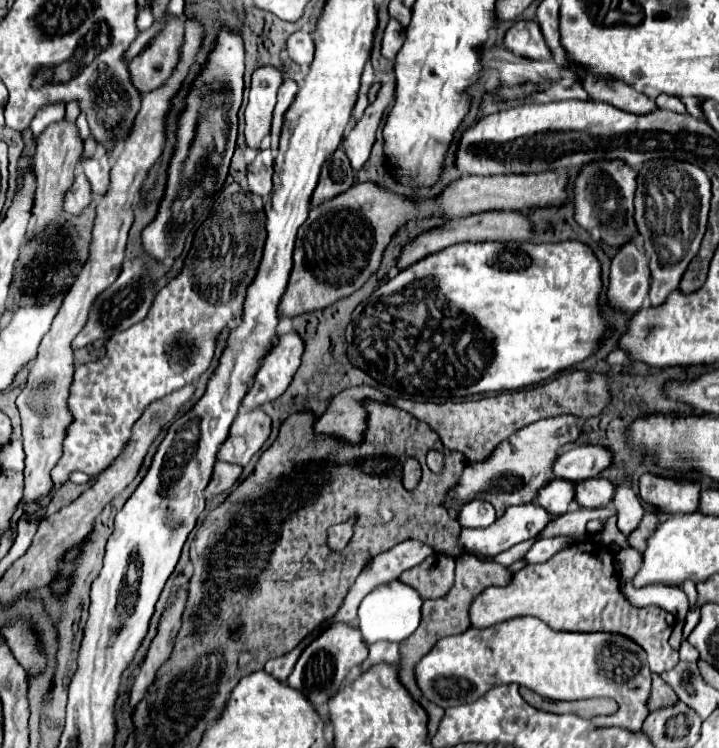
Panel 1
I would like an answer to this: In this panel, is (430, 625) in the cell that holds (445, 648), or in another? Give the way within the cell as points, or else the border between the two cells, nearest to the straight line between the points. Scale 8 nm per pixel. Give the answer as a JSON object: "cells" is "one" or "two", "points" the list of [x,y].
{"cells":"two","points":[[431,701],[427,700],[421,690],[418,689],[414,679],[415,664],[441,638],[460,634],[470,627]]}

